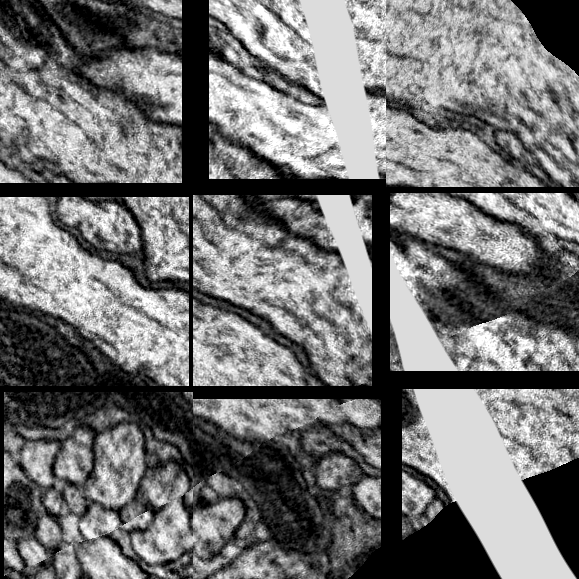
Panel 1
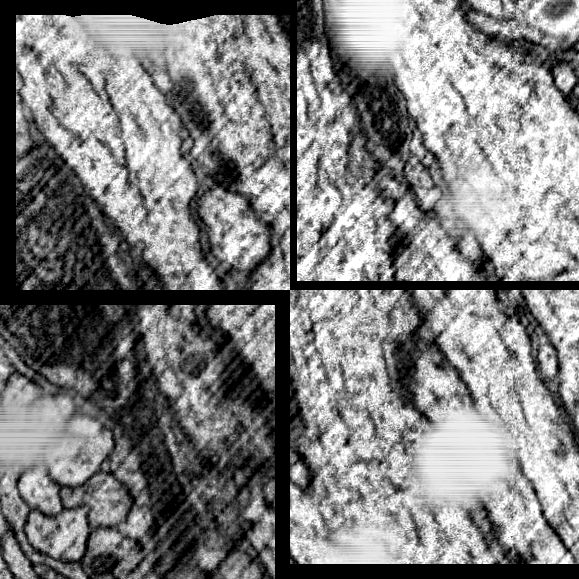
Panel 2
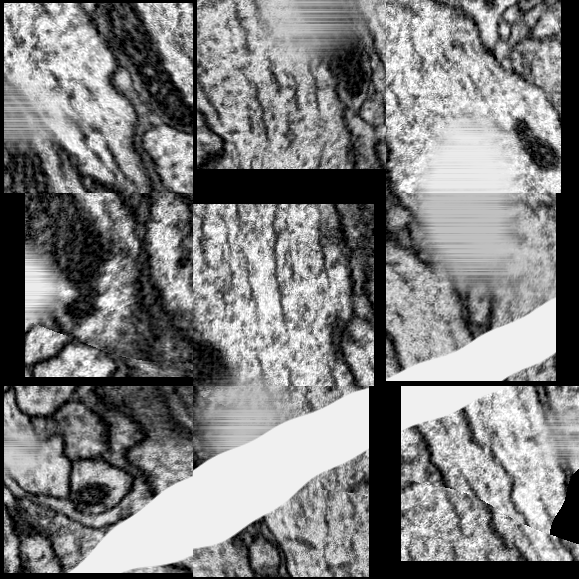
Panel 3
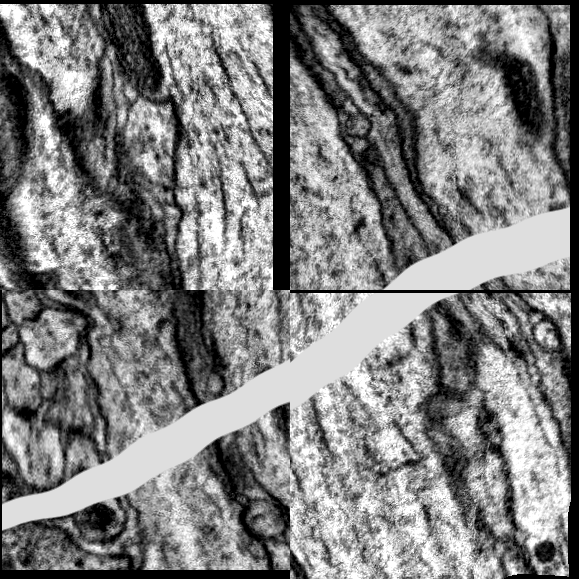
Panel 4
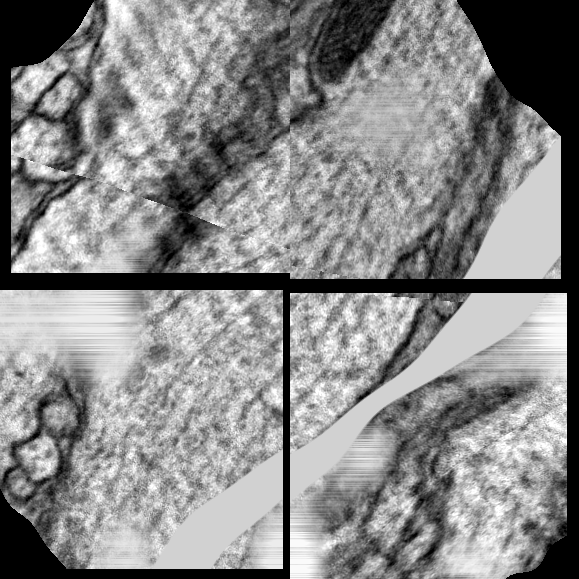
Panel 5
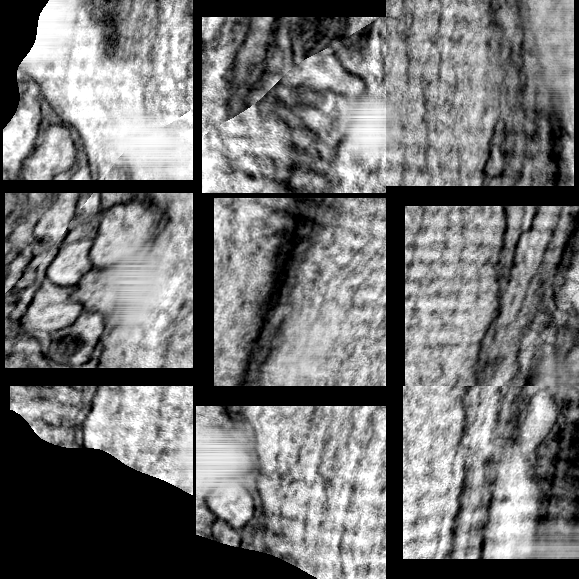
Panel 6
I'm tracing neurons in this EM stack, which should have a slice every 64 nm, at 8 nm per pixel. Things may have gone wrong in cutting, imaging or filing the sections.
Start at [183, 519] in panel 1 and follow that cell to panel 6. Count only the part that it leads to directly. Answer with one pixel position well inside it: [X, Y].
[49, 312]

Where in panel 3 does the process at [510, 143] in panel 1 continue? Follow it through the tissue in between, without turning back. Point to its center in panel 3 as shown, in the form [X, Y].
[479, 305]

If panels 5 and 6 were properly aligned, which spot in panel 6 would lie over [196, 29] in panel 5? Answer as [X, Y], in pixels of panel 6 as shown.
[154, 87]

